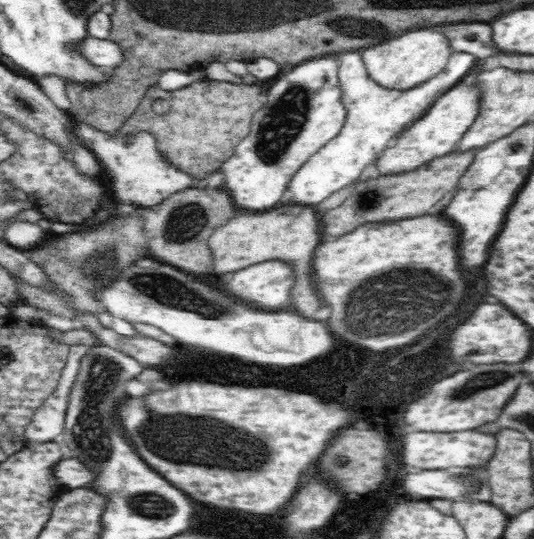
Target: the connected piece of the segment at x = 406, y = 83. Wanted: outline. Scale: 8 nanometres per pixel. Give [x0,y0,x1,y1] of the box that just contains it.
[361,29,452,90]

